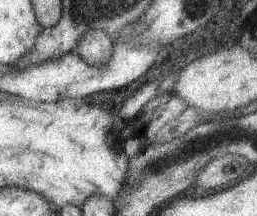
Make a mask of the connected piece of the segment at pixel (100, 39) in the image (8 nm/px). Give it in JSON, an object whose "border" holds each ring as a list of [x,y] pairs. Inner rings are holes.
{"border":[[[88,31],[75,48],[78,56],[89,65],[103,65],[111,59],[113,42],[104,31]]]}

